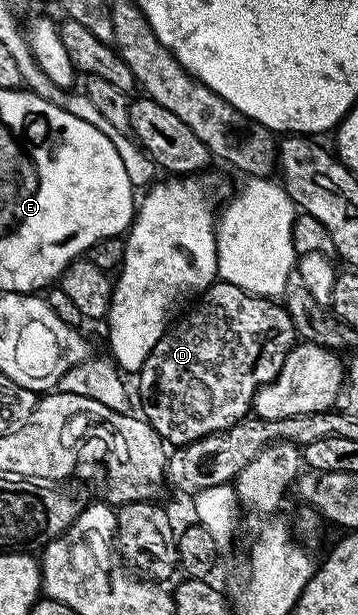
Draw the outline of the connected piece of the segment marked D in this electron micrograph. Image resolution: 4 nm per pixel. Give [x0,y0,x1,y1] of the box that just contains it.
[136,279,296,446]

